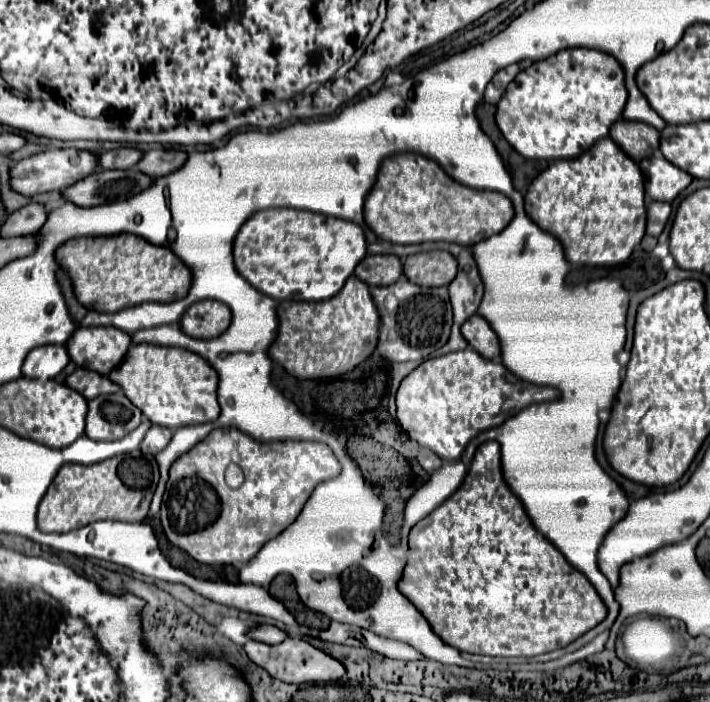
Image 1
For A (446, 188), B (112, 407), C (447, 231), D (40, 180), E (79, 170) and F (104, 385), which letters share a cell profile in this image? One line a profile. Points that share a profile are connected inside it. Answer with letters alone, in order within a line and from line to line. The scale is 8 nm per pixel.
A C
B
D E
F

